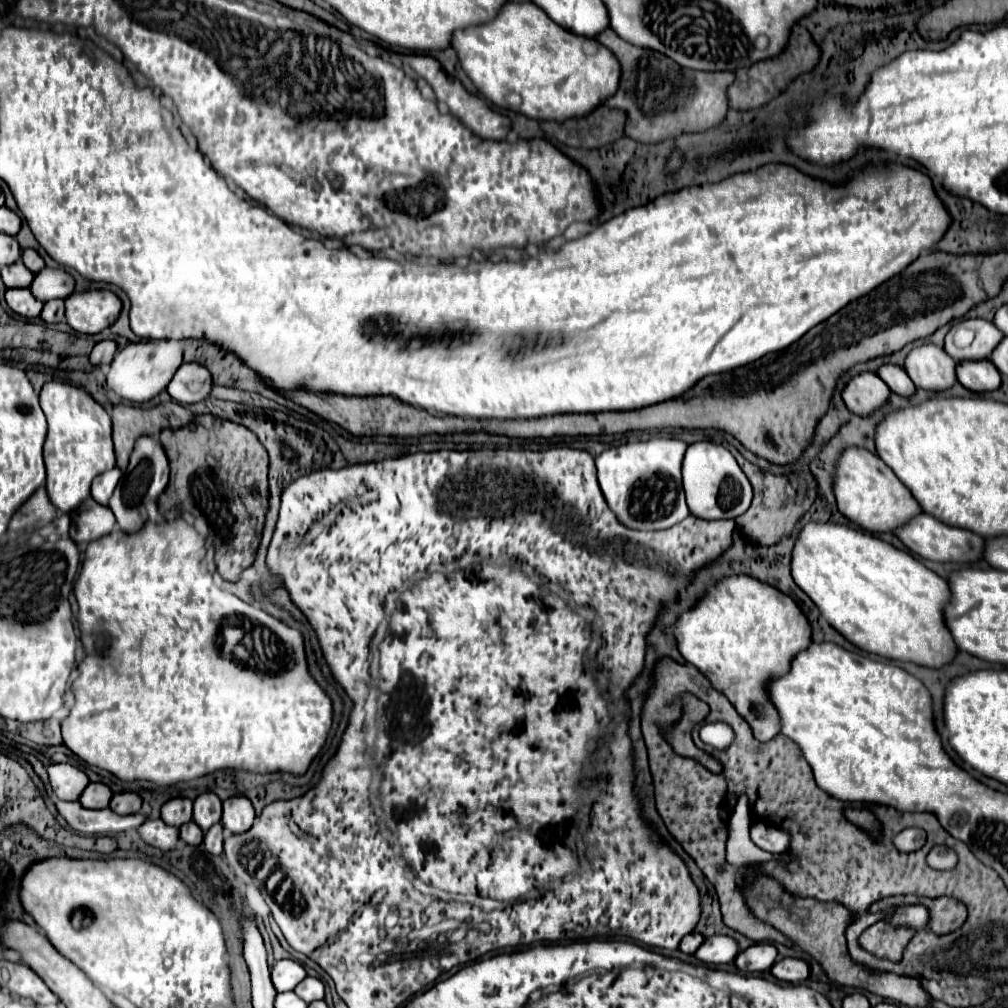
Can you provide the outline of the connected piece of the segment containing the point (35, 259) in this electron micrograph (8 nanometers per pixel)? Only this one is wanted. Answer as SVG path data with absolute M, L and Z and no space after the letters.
M23 249L23 255L21 255L21 261L25 263L25 267L33 273L39 273L43 267L45 267L45 261L43 257L35 251L35 249Z

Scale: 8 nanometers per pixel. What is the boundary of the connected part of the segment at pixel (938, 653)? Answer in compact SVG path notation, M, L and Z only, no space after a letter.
M811 521L803 527L795 543L791 573L795 583L799 583L799 587L819 607L825 621L861 651L885 659L909 661L931 669L941 669L943 665L951 663L959 651L943 617L943 607L945 603L949 603L951 597L949 583L931 569L927 569L913 555L895 549L893 545L873 537L871 533L845 525Z

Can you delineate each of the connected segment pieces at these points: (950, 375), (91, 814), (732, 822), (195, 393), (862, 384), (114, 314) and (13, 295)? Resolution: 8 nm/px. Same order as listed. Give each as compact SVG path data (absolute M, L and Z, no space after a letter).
M921 345L907 355L905 371L911 381L925 391L947 391L957 383L957 363L935 345Z
M57 801L55 803L59 813L67 819L67 823L85 835L109 835L109 833L119 833L127 829L137 829L147 821L145 815L135 813L135 815L117 815L111 809L85 809L79 801Z
M741 797L729 819L729 839L727 839L727 861L731 865L749 865L759 861L771 861L771 853L755 847L749 837L749 803Z
M183 363L175 377L171 379L167 391L169 395L183 405L199 403L209 397L213 387L213 377L207 367L201 363Z
M859 373L847 383L843 391L843 401L853 415L867 417L875 409L885 405L889 401L889 395L891 395L891 389L879 379L879 375Z
M91 289L85 293L73 293L65 299L65 313L69 325L79 333L99 333L111 327L121 311L121 299L107 289Z
M7 289L5 299L9 303L9 307L19 313L21 317L39 317L43 303L39 299L33 297L33 293L29 289Z

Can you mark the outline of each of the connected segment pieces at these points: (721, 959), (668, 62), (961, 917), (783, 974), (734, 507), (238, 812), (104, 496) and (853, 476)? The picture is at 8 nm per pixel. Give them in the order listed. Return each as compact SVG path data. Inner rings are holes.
M713 935L697 949L695 957L703 963L729 963L739 953L737 941L727 935Z
M605 29L597 35L597 39L615 53L623 67L619 91L615 93L615 97L609 99L609 105L627 113L627 137L633 137L641 143L661 143L665 139L675 139L683 133L707 131L725 119L729 109L727 87L735 81L735 75L731 71L707 73L685 69L659 51L645 51L619 39L613 29Z
M937 897L937 899L921 899L921 905L929 909L929 929L934 933L947 933L959 929L967 919L967 909L961 901L951 897Z
M785 957L781 961L777 961L771 967L771 973L779 979L779 981L787 981L787 983L799 983L805 981L809 977L809 963L803 959L795 959L795 957Z
M701 441L689 445L683 461L683 487L691 515L701 519L735 519L743 515L753 499L753 489L735 457L717 443Z
M229 797L223 801L223 827L231 833L245 833L253 825L255 811L247 797Z
M113 467L101 475L95 477L93 485L91 485L91 497L97 501L97 503L103 503L107 505L107 501L111 499L117 483L119 483L119 477L121 477L121 469L119 467Z
M849 447L849 451L843 451L841 459L835 463L833 491L837 497L839 511L849 521L871 533L893 533L923 511L911 491L893 473L893 469L883 463L879 455L859 447Z

